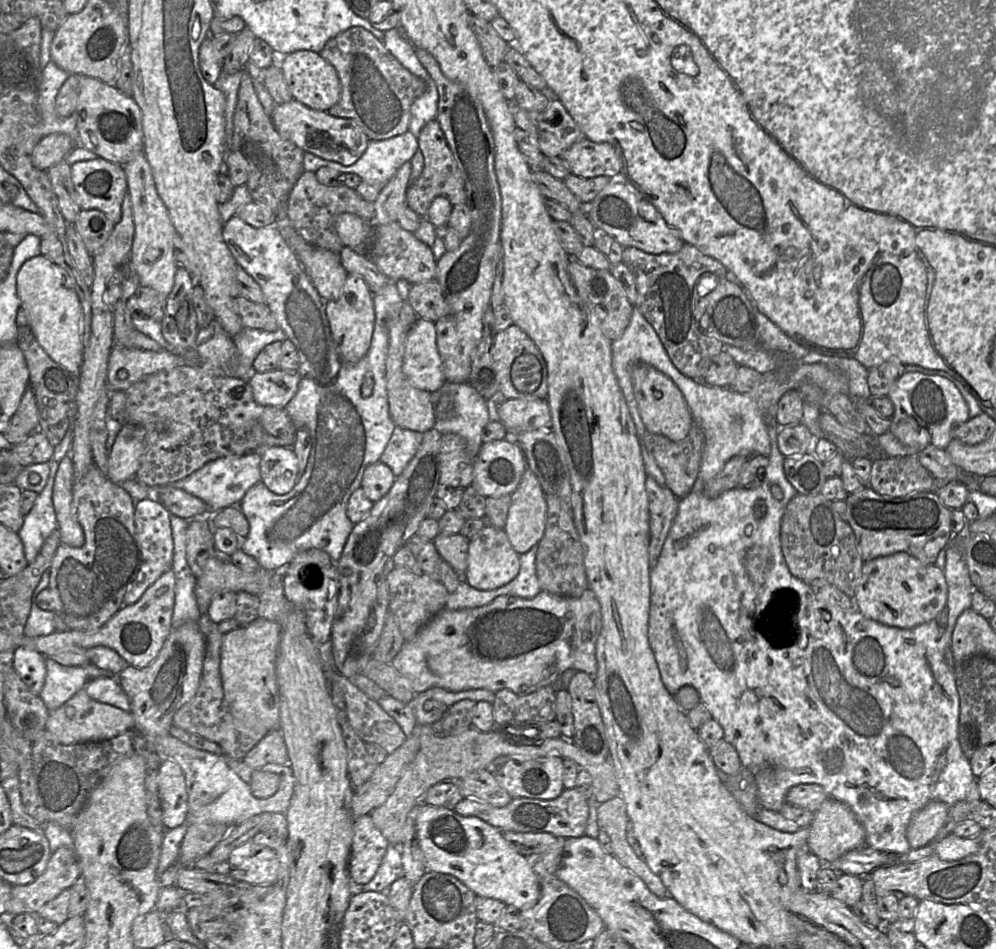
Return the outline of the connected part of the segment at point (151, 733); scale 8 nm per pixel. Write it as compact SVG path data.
M189 621L173 628L159 655L150 665L137 668L126 665L118 674L118 681L129 698L134 728L145 739L156 740L170 734L176 712L195 696L199 687L206 654L206 637L198 623Z

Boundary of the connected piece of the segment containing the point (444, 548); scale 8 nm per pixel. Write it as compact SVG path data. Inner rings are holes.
M439 533L432 542L441 559L448 562L457 574L465 572L468 565L468 538L461 534Z

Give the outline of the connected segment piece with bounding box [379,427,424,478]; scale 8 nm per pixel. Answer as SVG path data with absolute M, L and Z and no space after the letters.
M396 427L387 446L380 457L380 462L386 464L399 477L419 449L424 433Z

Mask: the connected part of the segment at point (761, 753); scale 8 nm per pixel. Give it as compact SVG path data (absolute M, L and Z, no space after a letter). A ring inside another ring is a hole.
M633 306L632 316L627 328L621 337L612 343L612 368L635 425L645 471L647 475L653 477L660 485L665 485L665 478L654 458L645 447L643 438L646 429L639 414L632 385L631 372L637 363L653 366L675 383L686 400L693 423L704 434L704 446L697 479L690 492L678 502L677 514L664 542L657 564L650 574L648 639L663 685L672 696L685 686L696 689L701 702L708 708L712 718L723 728L723 739L736 749L742 767L754 772L758 787L758 801L763 807L755 817L758 822L780 832L794 833L798 831L800 829L799 825L794 821L785 819L779 811L786 802L786 795L791 787L801 784L817 784L830 797L844 803L853 811L864 827L866 846L880 852L896 855L907 853L911 848L906 837L906 831L914 815L933 801L943 802L951 807L957 802L965 800L971 784L976 779L973 775L970 762L963 754L959 743L960 699L956 687L955 662L951 648L952 633L957 619L963 611L971 608L972 594L976 590L970 580L964 553L961 549L962 537L954 536L945 548L946 562L943 572L948 587L948 598L946 601L948 617L945 628L941 628L935 619L912 629L890 627L866 618L857 608L842 609L824 603L818 599L808 583L791 574L785 561L780 540L781 521L787 504L797 494L797 491L785 477L783 469L785 457L779 451L778 445L770 446L766 424L766 415L772 412L772 417L774 418L774 408L779 399L787 391L797 389L799 387L798 383L787 380L786 375L779 375L774 372L762 374L760 384L748 393L738 393L729 387L710 386L703 382L696 382L692 378L683 375L674 366L654 328L640 313L638 308ZM736 455L743 455L749 458L756 455L768 457L768 467L766 468L762 483L756 488L735 487L725 491L716 498L708 498L703 492L705 484L722 470L725 463L731 457Z

